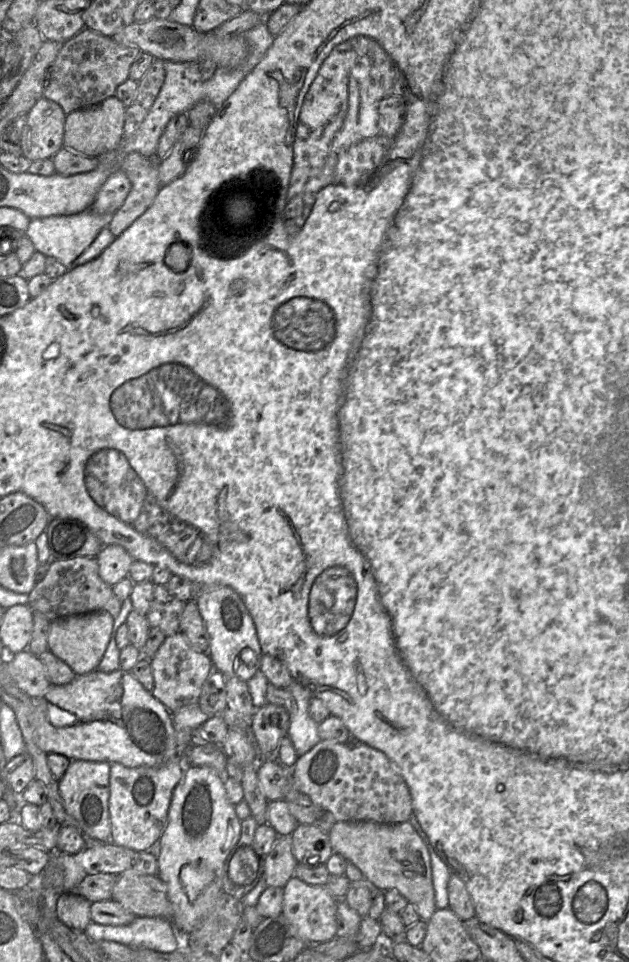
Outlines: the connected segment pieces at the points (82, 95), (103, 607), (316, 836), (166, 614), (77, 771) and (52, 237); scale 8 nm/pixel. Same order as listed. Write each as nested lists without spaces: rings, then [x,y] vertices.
[[[84,28],[63,43],[47,72],[43,97],[59,104],[66,115],[98,105],[115,96],[117,87],[129,78],[130,67],[141,52],[136,46],[124,46],[109,36]]]
[[[76,557],[69,560],[51,559],[45,577],[36,583],[28,594],[28,606],[34,613],[42,613],[51,622],[64,617],[106,611],[115,619],[122,602],[113,592],[113,586],[107,584],[99,575],[96,557]]]
[[[298,823],[291,840],[297,862],[309,867],[325,864],[334,853],[328,833],[314,825]]]
[[[154,585],[153,600],[145,615],[150,628],[161,630],[165,636],[180,632],[180,617],[185,604],[170,594],[165,585]]]
[[[72,760],[59,780],[59,793],[66,811],[77,821],[78,829],[86,839],[102,843],[111,840],[109,817],[110,768],[111,764],[108,762]]]
[[[84,211],[74,215],[35,218],[31,219],[24,235],[33,242],[37,251],[46,257],[54,257],[71,268],[75,259],[90,246],[99,232],[108,227],[113,214],[96,214],[91,211]]]

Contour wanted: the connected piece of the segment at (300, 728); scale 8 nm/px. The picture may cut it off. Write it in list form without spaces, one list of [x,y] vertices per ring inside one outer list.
[[[296,681],[279,688],[268,682],[266,702],[284,707],[289,713],[288,737],[300,757],[312,749],[320,740],[318,723],[309,715],[311,692]]]

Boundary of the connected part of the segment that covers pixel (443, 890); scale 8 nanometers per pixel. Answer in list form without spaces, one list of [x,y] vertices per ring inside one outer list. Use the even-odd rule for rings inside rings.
[[[413,813],[408,821],[410,821],[419,836],[424,841],[430,855],[436,907],[437,909],[447,908],[449,907],[448,882],[451,877],[452,870],[437,854],[434,847],[430,843],[428,836],[423,831],[420,823]]]

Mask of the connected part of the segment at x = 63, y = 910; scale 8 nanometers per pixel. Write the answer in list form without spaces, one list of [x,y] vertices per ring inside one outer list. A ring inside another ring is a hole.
[[[67,892],[60,895],[56,913],[60,921],[66,926],[84,931],[91,921],[91,903],[74,892]]]

